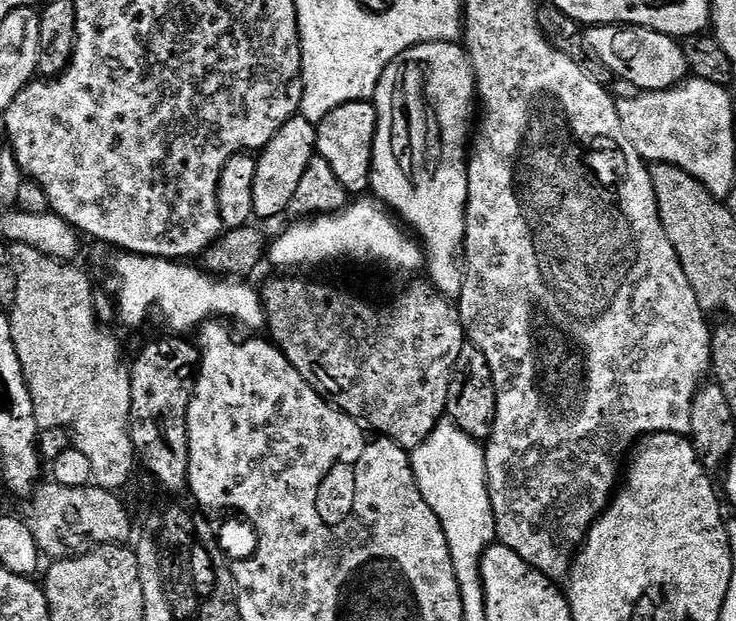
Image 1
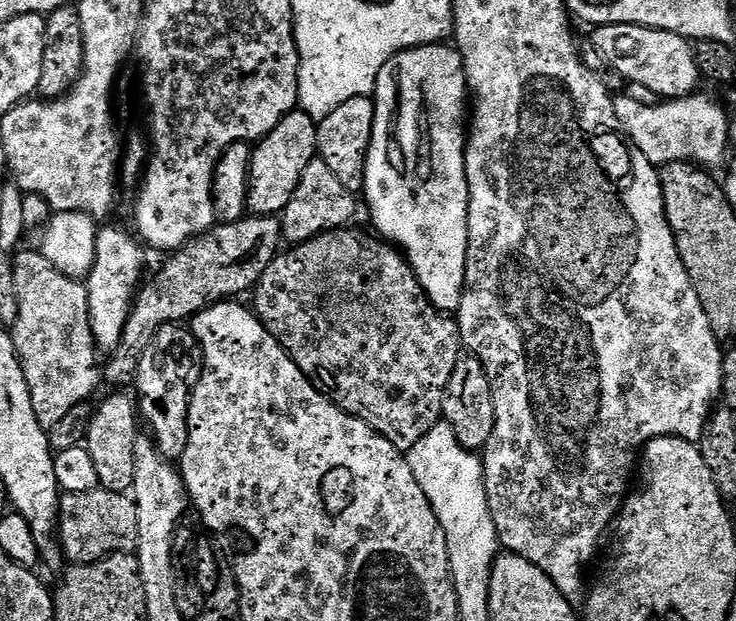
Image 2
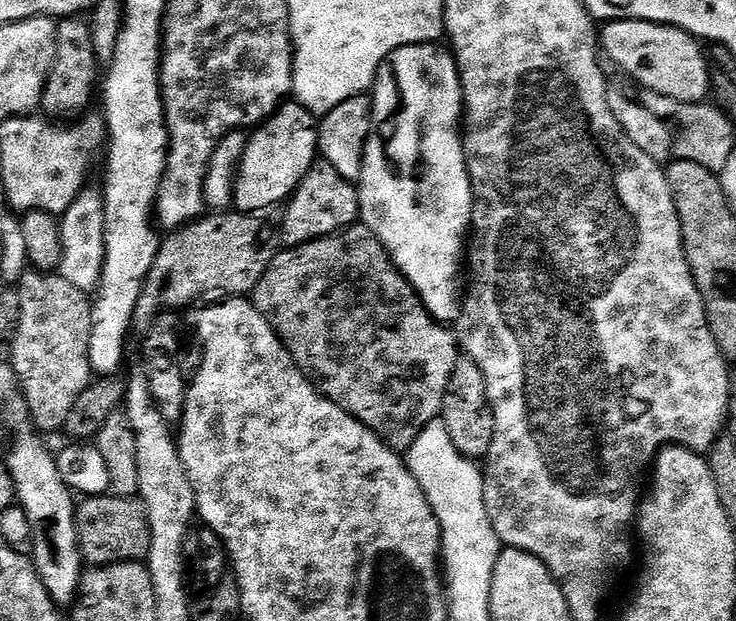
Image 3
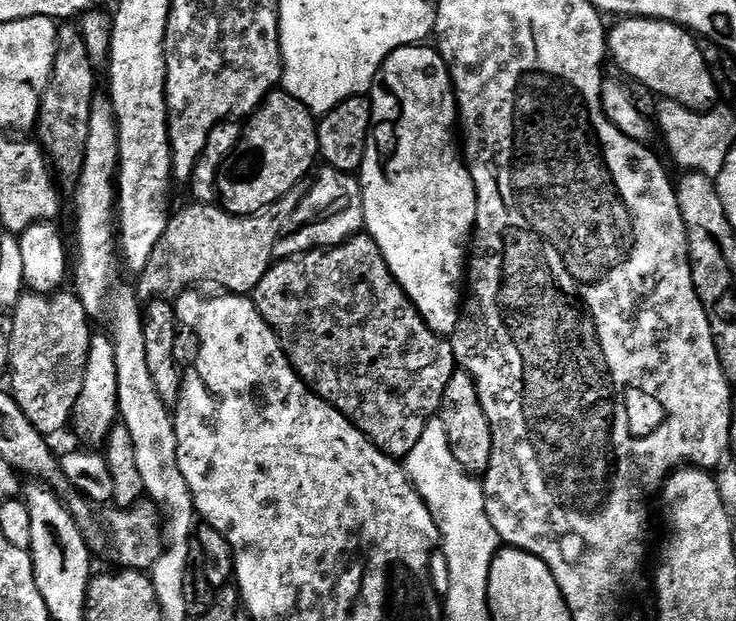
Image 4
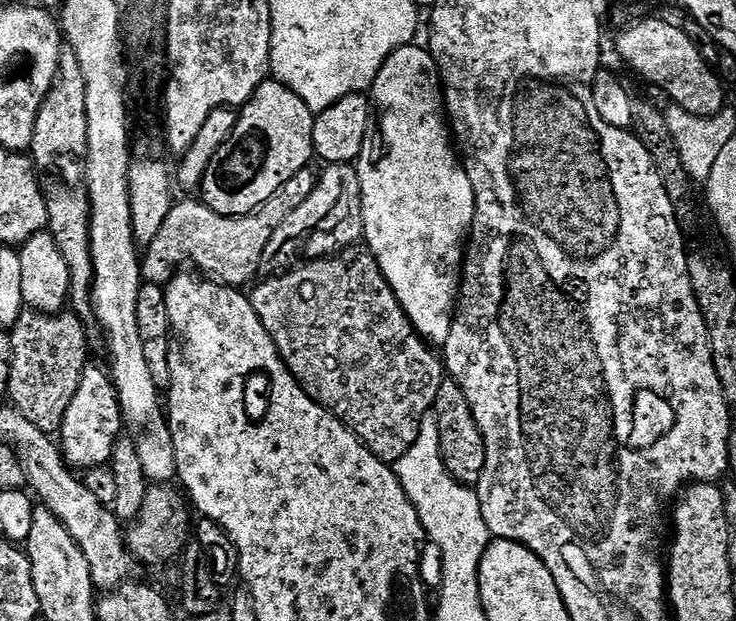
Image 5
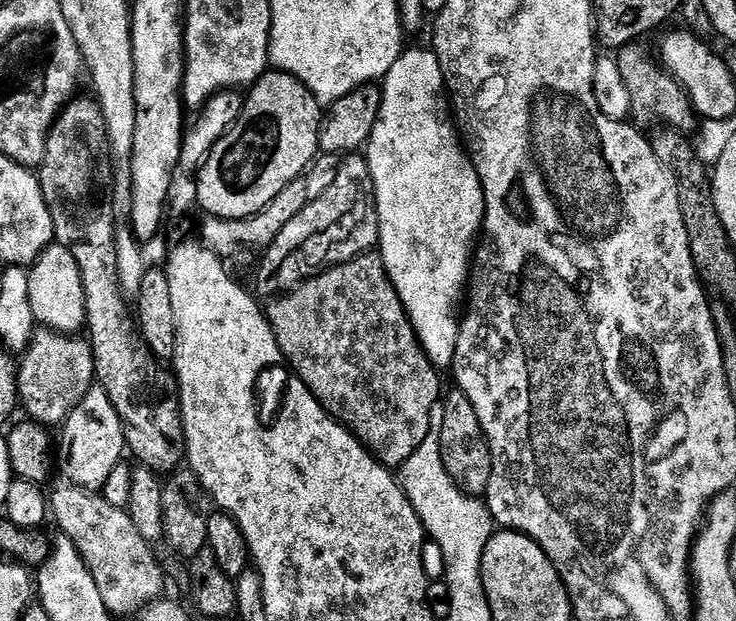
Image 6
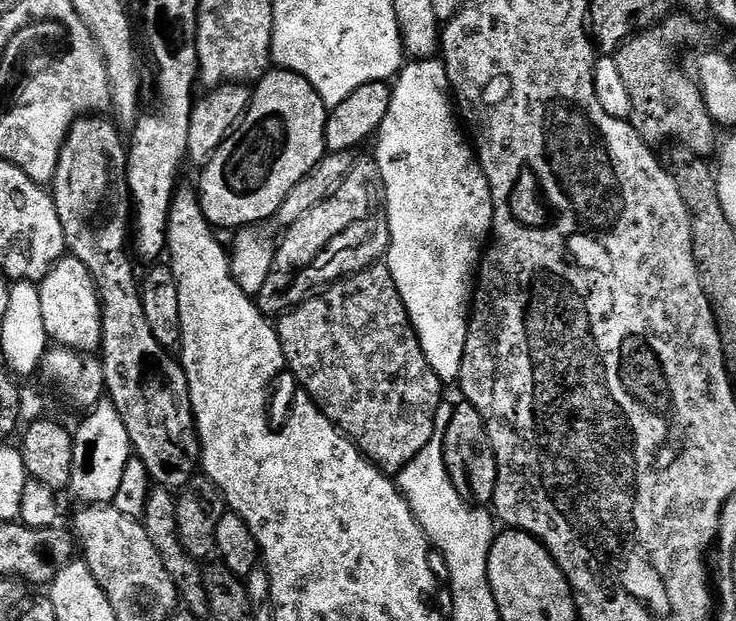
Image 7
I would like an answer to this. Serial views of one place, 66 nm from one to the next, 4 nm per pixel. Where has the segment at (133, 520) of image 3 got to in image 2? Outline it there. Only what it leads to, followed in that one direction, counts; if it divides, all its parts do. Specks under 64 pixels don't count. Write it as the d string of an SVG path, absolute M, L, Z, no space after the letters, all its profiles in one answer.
M95 488L86 494L63 493L58 525L60 551L69 565L93 564L119 552L135 553L138 542L138 510L135 499L122 492Z

